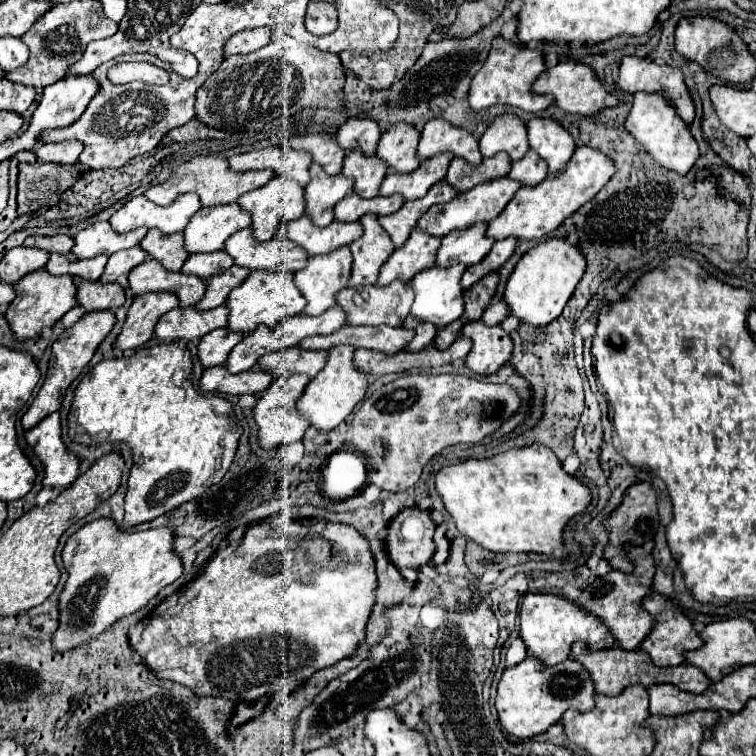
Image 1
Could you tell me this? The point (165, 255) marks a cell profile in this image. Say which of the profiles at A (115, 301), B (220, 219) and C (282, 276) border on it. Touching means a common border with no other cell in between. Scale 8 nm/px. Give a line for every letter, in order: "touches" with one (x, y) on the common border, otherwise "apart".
A: apart
B: touches (184, 244)
C: apart

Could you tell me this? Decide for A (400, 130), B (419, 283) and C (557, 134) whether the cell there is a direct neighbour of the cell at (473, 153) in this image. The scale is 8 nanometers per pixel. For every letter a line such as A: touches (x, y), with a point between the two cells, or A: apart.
A: touches (417, 147)
B: apart
C: apart

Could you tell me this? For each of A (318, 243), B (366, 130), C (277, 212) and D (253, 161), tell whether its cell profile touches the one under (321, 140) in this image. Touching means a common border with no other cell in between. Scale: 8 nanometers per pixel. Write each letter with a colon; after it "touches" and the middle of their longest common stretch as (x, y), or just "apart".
A: apart
B: touches (338, 143)
C: apart
D: touches (301, 148)

